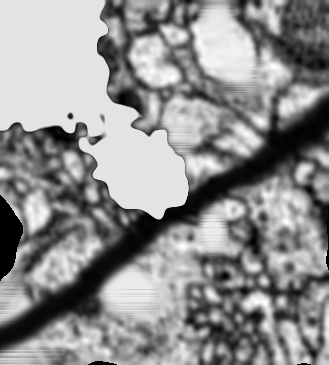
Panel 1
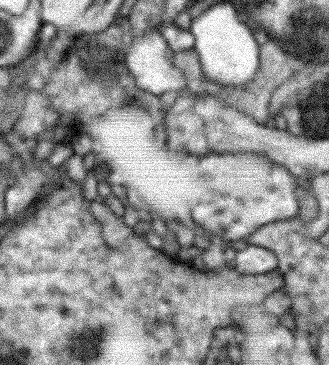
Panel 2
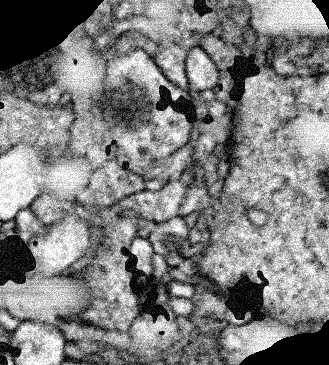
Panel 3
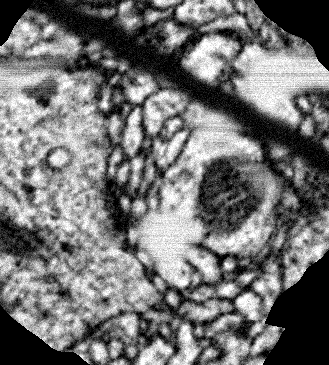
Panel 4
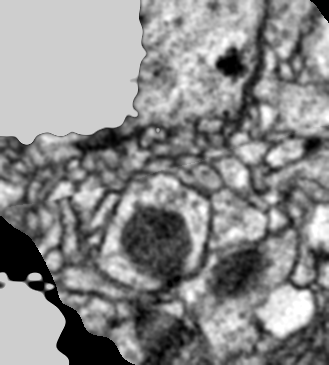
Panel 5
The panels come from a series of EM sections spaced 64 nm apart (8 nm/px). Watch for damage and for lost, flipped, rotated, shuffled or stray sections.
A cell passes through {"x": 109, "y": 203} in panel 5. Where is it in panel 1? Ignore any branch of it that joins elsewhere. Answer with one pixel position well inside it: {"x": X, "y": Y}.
{"x": 298, "y": 241}

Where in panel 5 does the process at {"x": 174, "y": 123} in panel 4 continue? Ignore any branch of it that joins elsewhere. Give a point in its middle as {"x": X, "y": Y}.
{"x": 204, "y": 173}

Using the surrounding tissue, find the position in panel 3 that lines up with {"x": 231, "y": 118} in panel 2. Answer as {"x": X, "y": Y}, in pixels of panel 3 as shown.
{"x": 79, "y": 146}

